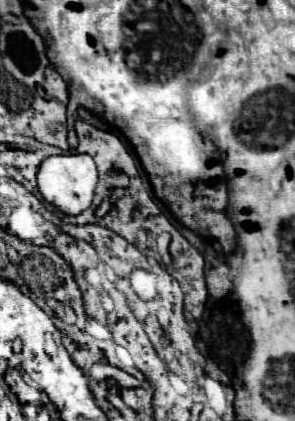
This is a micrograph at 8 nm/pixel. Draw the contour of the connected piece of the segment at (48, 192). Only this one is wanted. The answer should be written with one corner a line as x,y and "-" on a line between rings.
89,155
47,157
39,165
39,171
37,171
37,189
39,189
39,193
43,195
45,201
55,205
65,215
83,213
93,201
95,185
97,185
97,165
95,165
93,157
89,157

